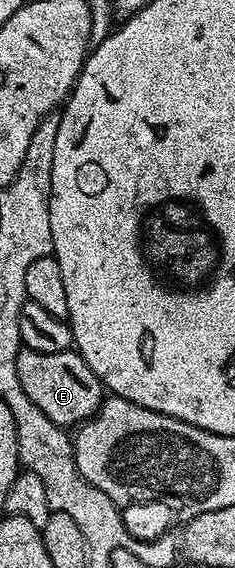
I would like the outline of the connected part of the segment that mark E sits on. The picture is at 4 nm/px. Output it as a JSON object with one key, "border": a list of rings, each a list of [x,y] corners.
{"border":[[[23,347],[16,355],[16,375],[20,375],[20,387],[24,387],[28,399],[32,399],[52,423],[63,427],[81,425],[97,413],[104,400],[100,379],[96,379],[92,367],[84,363],[77,351],[45,353]]]}

